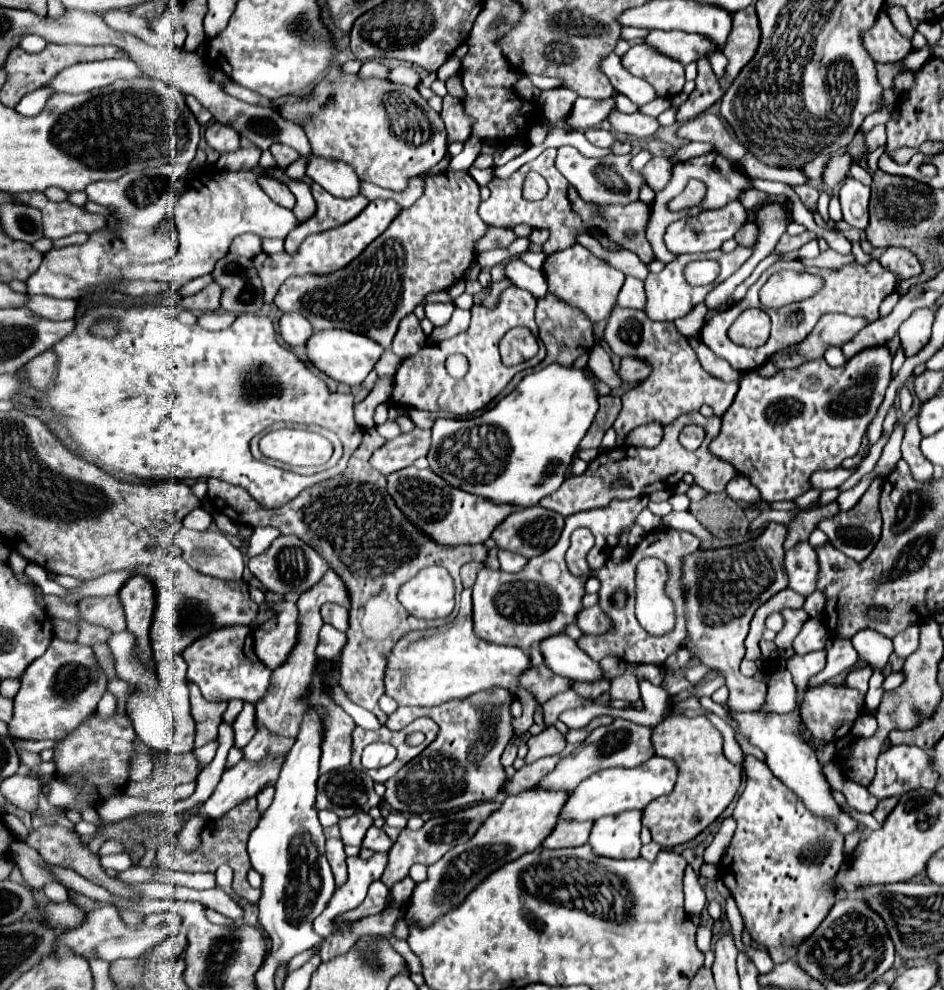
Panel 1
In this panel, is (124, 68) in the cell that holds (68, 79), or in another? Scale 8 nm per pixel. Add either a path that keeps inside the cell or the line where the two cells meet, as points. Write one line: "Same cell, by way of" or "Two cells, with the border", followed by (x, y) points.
Same cell, by way of (83, 76)

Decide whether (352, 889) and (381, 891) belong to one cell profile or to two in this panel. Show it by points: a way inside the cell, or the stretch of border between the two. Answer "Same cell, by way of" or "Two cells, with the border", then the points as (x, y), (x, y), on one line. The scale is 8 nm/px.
Two cells, with the border (336, 931), (335, 920), (344, 913), (359, 907), (364, 902), (370, 885), (374, 881), (381, 880)

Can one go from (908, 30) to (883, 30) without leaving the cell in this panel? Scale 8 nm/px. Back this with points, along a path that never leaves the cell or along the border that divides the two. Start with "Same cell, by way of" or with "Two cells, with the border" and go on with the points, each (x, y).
Two cells, with the border (886, 9), (886, 12), (890, 16), (890, 19), (892, 20), (894, 27), (898, 30), (898, 33), (901, 33), (904, 37), (911, 38)

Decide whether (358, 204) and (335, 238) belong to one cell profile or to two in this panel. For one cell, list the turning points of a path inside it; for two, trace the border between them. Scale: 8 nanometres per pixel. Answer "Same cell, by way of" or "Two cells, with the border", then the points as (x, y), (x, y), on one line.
Two cells, with the border (308, 237), (316, 233), (328, 232), (330, 229), (338, 228), (353, 221), (354, 217), (357, 217), (366, 209), (370, 201)

